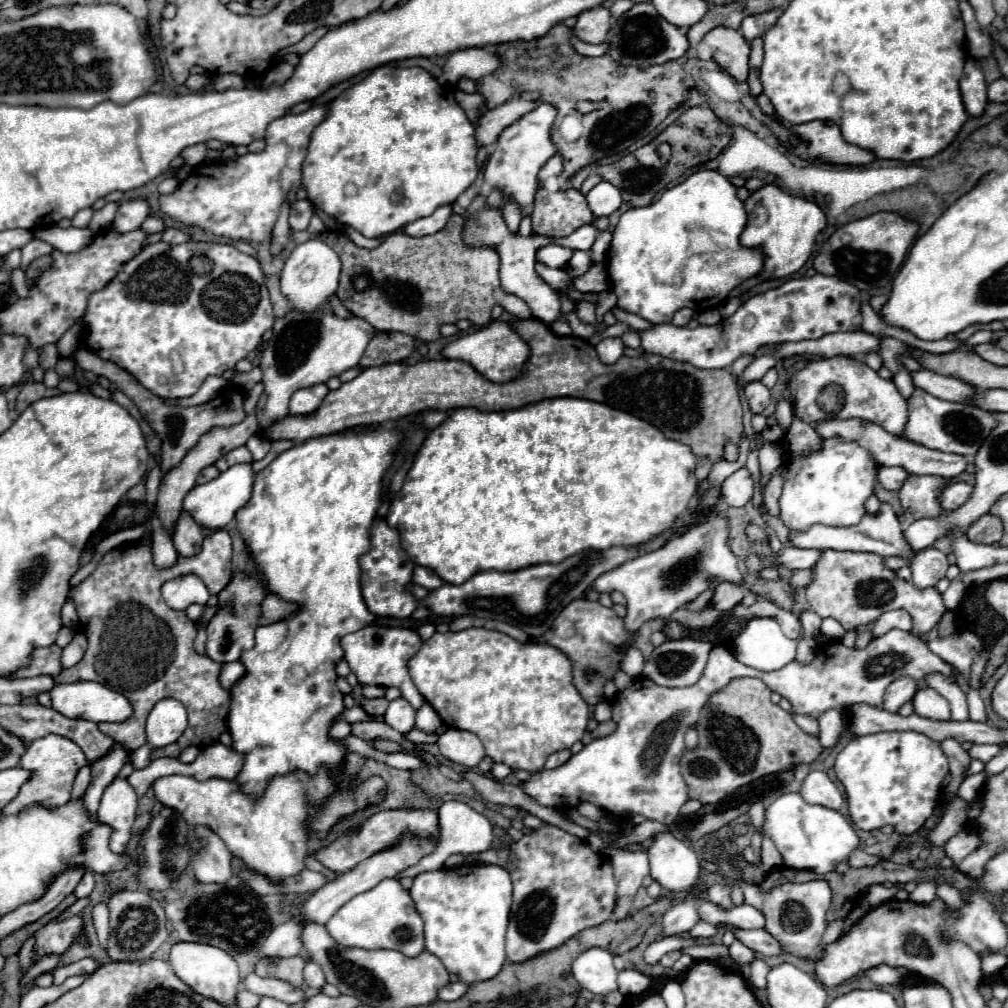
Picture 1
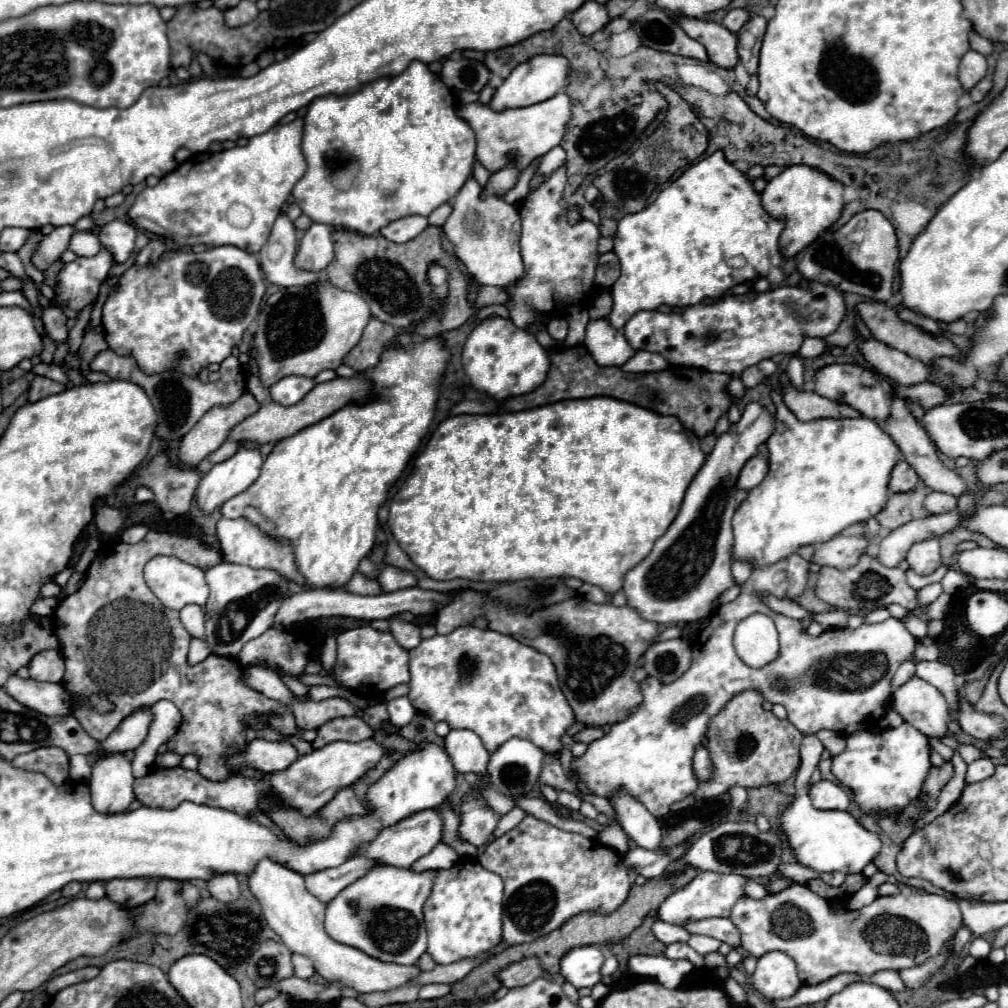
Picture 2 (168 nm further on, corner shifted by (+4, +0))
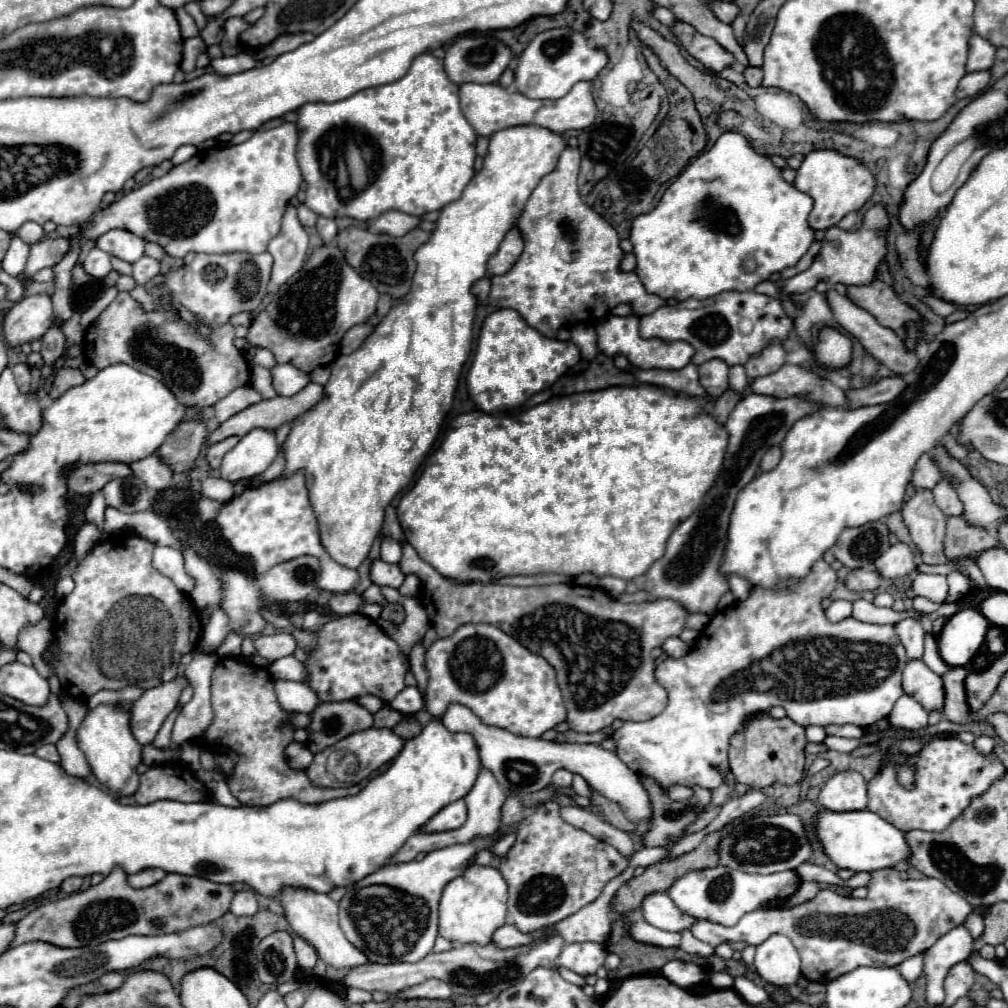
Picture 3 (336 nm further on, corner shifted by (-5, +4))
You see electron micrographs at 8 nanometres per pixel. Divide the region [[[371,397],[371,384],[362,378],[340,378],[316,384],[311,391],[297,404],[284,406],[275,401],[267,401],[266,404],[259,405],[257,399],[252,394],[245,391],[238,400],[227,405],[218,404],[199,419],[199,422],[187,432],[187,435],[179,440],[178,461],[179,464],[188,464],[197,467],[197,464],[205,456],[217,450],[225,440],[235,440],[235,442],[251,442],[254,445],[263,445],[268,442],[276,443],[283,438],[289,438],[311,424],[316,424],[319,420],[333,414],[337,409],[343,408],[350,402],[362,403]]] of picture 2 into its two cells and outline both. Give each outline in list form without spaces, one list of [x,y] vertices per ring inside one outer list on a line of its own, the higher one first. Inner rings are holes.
[[[335,377],[334,380],[329,382],[316,384],[297,404],[284,406],[270,400],[266,404],[260,405],[257,412],[254,412],[254,414],[229,429],[228,440],[235,440],[238,443],[247,441],[258,446],[268,442],[276,443],[279,440],[283,440],[283,438],[293,436],[302,428],[316,424],[319,420],[326,418],[329,414],[333,414],[337,409],[343,408],[350,402],[362,403],[368,401],[370,397],[370,382],[358,377],[349,379]]]
[[[248,391],[231,404],[218,404],[210,408],[187,435],[179,440],[177,444],[179,464],[197,467],[205,456],[228,440],[229,429],[257,412],[258,408],[260,408],[258,400]]]

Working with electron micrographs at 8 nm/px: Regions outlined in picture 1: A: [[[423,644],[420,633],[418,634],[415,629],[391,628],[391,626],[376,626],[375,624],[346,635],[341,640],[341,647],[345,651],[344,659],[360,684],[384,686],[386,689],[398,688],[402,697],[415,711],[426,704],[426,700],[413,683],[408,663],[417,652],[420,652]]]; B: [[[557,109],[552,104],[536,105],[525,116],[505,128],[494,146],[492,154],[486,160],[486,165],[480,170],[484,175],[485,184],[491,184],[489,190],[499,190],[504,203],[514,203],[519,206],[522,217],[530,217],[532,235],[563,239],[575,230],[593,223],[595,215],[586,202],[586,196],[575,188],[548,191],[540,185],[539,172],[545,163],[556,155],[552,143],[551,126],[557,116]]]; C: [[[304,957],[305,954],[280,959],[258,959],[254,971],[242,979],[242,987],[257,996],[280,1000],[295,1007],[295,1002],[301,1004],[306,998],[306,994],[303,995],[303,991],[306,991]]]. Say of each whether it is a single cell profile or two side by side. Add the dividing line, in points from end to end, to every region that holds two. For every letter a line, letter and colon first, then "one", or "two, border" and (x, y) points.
A: one
B: two, border (541, 186), (535, 194), (531, 216)
C: two, border (254, 970), (263, 977), (275, 977), (287, 981), (294, 986), (304, 987)

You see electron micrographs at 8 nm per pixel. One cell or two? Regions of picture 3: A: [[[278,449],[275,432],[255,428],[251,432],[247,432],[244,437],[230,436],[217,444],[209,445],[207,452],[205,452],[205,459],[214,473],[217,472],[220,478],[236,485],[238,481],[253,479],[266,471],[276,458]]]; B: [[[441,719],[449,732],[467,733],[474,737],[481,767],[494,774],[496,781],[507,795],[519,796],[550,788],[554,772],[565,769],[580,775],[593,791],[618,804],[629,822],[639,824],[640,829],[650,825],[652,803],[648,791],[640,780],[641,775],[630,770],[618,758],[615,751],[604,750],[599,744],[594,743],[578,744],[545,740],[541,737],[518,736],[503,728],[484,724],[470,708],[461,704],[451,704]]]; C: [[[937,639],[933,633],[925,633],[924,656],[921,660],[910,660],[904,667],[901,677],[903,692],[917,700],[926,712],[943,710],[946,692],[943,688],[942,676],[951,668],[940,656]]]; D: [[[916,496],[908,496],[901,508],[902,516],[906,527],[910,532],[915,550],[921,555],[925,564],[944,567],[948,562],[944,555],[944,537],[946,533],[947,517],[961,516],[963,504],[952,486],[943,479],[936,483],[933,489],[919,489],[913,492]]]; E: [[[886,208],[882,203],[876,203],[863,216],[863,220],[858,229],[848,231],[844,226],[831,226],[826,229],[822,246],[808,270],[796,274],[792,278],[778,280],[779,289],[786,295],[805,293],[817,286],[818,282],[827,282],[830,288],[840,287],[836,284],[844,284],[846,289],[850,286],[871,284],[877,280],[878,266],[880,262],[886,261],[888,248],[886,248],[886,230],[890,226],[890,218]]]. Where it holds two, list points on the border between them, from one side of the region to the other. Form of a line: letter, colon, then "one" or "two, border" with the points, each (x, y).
A: two, border (241, 437), (223, 456), (217, 472)
B: one
C: two, border (921, 658), (931, 669), (941, 677)
D: two, border (931, 489), (933, 502), (947, 516)
E: one

